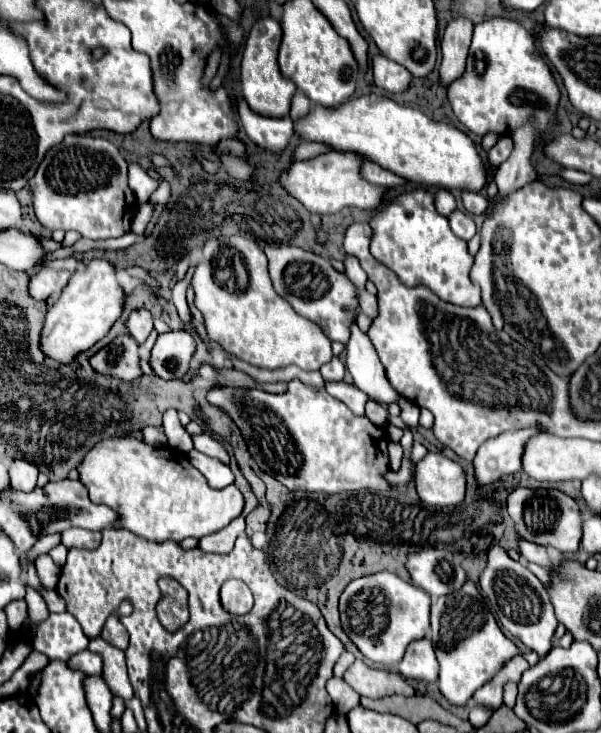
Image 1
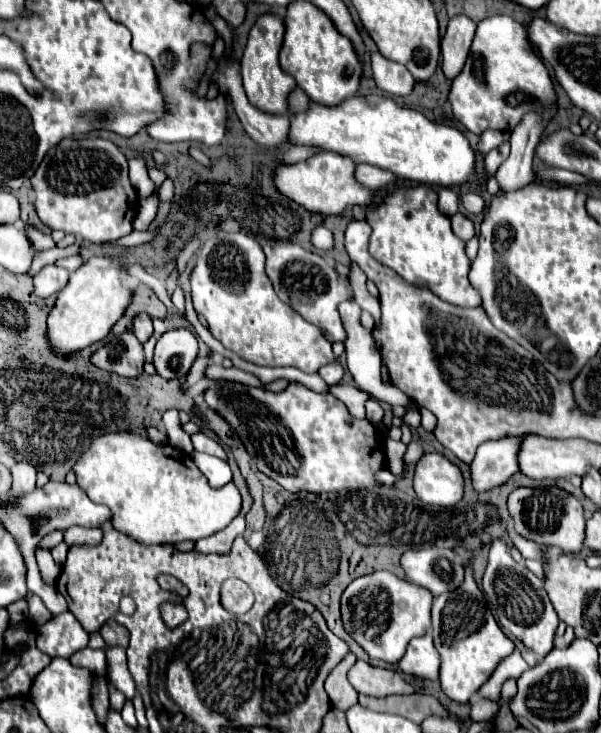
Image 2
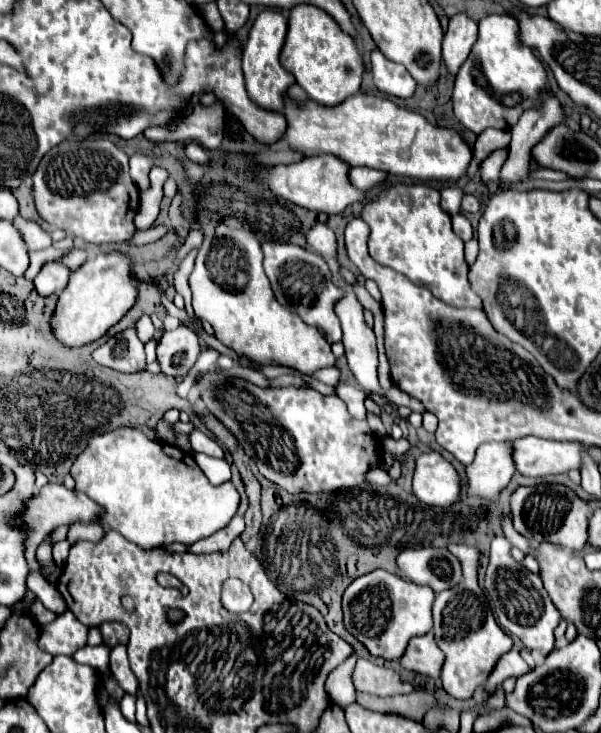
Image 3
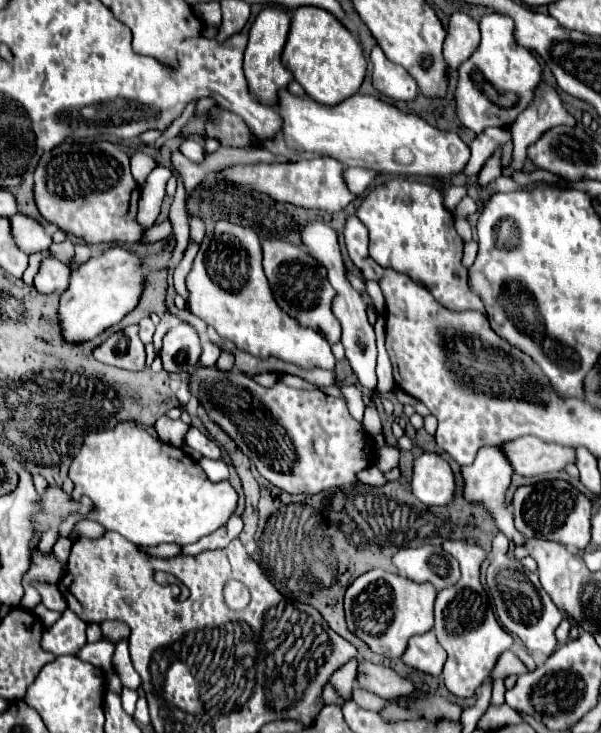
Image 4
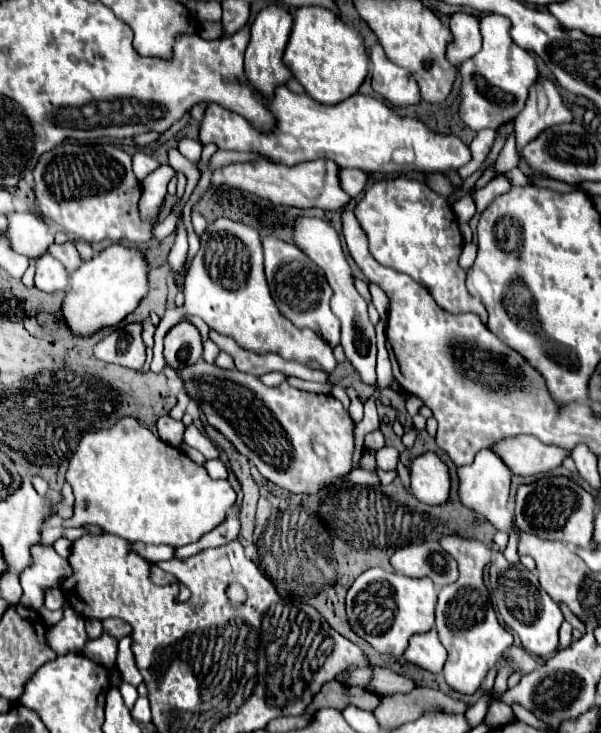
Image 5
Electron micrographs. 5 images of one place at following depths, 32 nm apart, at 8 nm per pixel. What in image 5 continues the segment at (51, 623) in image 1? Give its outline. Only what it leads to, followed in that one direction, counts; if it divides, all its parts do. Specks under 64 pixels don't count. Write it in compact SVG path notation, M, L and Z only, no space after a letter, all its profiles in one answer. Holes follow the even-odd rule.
M72 608L64 610L64 618L50 626L46 630L46 644L56 652L56 654L66 654L66 652L80 652L86 644L88 636L84 630L84 620L72 612Z

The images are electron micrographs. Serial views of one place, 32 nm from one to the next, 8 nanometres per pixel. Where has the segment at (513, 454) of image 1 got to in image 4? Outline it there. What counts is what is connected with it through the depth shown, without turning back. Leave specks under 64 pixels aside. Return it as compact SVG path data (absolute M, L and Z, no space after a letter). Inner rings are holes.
M502 444L496 446L482 446L476 454L476 460L470 466L462 468L462 476L464 476L464 498L468 502L480 502L488 512L492 512L498 528L508 536L510 542L514 542L516 546L524 544L524 536L520 532L516 532L514 522L512 522L512 510L504 504L504 492L510 486L510 478L512 478L514 470L512 464L502 448Z

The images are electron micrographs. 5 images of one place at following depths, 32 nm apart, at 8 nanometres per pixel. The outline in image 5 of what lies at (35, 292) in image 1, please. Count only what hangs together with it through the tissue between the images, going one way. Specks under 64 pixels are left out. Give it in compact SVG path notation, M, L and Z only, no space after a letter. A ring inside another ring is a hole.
M44 254L36 262L36 288L42 292L58 292L68 288L68 272L66 268L52 258L50 254Z

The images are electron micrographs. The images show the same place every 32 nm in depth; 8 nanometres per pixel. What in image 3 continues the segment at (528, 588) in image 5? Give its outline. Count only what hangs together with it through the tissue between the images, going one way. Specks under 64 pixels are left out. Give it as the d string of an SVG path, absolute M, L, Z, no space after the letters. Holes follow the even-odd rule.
M504 536L492 540L490 562L484 576L484 590L498 624L506 632L522 640L522 644L534 656L536 665L542 664L554 648L554 630L560 622L560 614L556 612L552 600L548 600L548 594L540 584L540 576L532 574L522 562L516 562L510 556L510 542Z

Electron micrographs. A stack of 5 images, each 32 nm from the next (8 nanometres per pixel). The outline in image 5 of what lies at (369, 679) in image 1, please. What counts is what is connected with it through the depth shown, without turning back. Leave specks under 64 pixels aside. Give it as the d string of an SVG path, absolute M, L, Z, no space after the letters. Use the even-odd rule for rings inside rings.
M374 668L372 674L372 688L378 692L378 696L390 696L390 694L408 694L414 690L414 682L396 674L390 668Z

